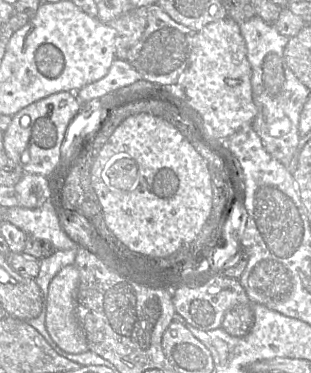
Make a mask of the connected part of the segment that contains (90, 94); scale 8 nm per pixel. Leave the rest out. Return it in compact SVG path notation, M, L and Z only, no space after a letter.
M115 58L109 72L103 78L82 87L75 91L75 94L81 104L87 103L138 80L141 80L139 73L127 60Z

